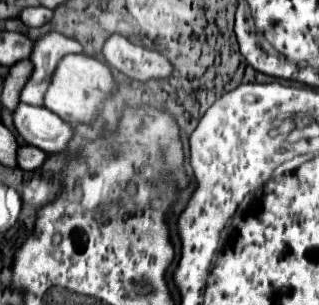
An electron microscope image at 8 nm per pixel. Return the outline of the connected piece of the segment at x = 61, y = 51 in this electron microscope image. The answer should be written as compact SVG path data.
M47 31L39 35L33 43L29 61L33 63L33 73L25 87L21 89L21 103L27 105L43 105L43 91L47 89L47 83L51 79L51 71L55 69L55 63L67 55L67 53L81 53L83 47L57 31Z

